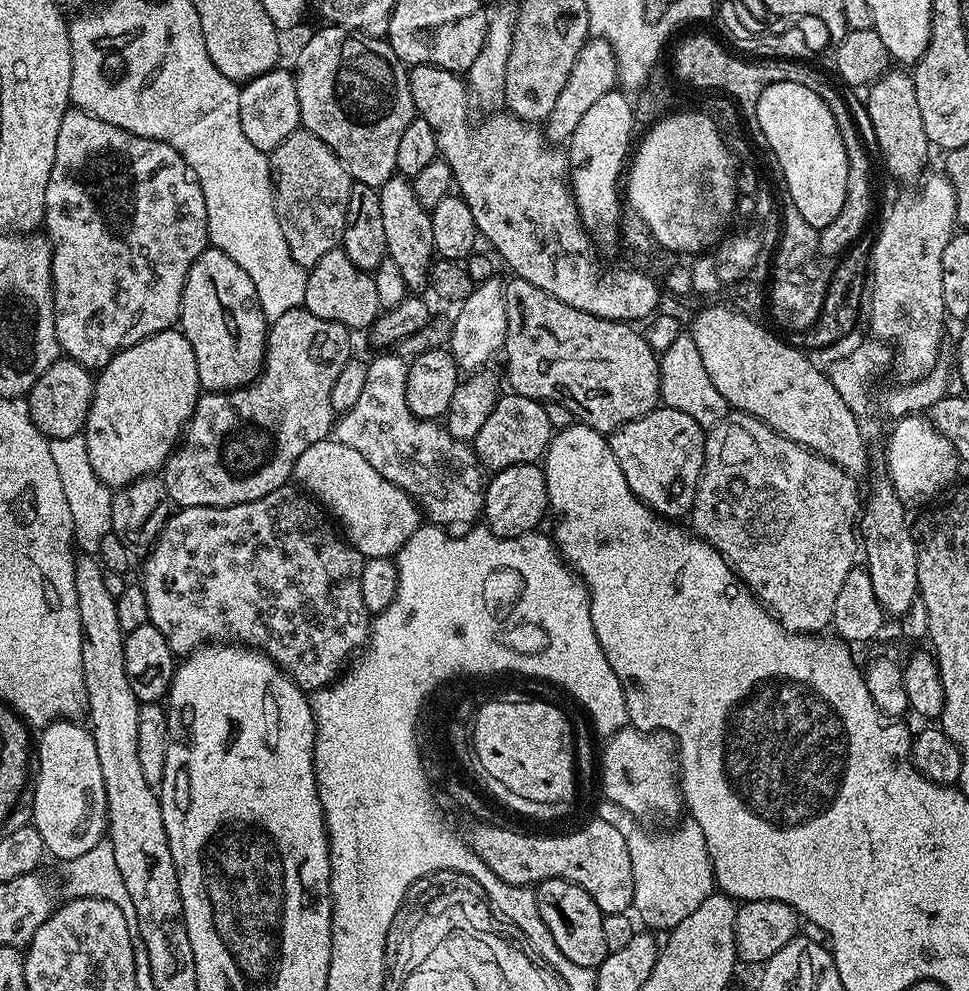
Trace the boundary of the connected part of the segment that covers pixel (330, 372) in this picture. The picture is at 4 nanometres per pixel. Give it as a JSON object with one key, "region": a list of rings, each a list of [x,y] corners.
{"region":[[[303,306],[294,310],[286,310],[286,314],[282,314],[282,318],[271,321],[268,330],[268,343],[264,346],[264,367],[260,375],[247,388],[236,388],[233,392],[204,392],[196,401],[196,408],[182,433],[182,443],[168,457],[162,469],[162,479],[168,491],[168,500],[177,509],[190,506],[229,508],[238,506],[242,502],[254,502],[254,498],[262,498],[274,490],[285,487],[293,479],[298,458],[302,458],[304,451],[309,446],[314,446],[314,442],[329,439],[330,433],[333,431],[334,411],[331,406],[331,391],[342,368],[346,366],[348,360],[353,359],[352,336],[353,333],[346,326],[342,326],[338,322],[330,322],[326,318],[318,318],[318,314],[310,314],[310,310]]]}

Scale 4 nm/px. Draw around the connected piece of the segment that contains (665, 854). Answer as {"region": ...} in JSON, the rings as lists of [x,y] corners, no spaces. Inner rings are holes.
{"region":[[[691,818],[685,819],[685,824],[679,824],[673,832],[652,833],[636,828],[627,833],[630,866],[634,866],[632,908],[652,930],[670,930],[678,926],[678,922],[694,914],[694,910],[698,910],[714,892],[712,863],[702,826]]]}

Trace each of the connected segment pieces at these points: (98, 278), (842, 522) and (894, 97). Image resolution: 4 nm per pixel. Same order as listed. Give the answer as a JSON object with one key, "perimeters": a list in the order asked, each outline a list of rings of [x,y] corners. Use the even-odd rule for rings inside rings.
{"perimeters":[[[[75,106],[69,107],[68,113],[62,118],[62,127],[58,130],[58,150],[54,154],[54,170],[50,170],[50,182],[46,186],[46,206],[44,207],[44,223],[42,228],[49,242],[52,243],[52,287],[56,290],[54,294],[54,310],[56,311],[56,333],[58,334],[60,350],[67,359],[76,360],[83,368],[89,370],[104,368],[122,350],[126,350],[130,346],[134,346],[154,334],[169,331],[179,321],[182,294],[186,286],[186,278],[190,274],[190,266],[194,266],[198,254],[202,254],[210,244],[208,238],[208,219],[206,218],[206,198],[202,194],[202,186],[196,183],[196,177],[192,175],[191,170],[188,169],[188,163],[180,157],[178,150],[174,150],[174,146],[170,146],[161,140],[142,138],[141,136],[130,134],[118,126],[110,126],[110,122],[102,122],[102,118],[94,118],[90,114],[86,114],[81,108]]],[[[733,411],[718,421],[713,428],[707,429],[704,437],[704,465],[698,482],[696,497],[690,513],[690,528],[700,539],[705,540],[718,554],[722,554],[725,562],[733,568],[737,577],[748,585],[753,596],[779,620],[783,628],[801,634],[820,634],[832,623],[834,602],[838,602],[838,590],[842,590],[842,582],[846,582],[846,574],[858,560],[858,517],[862,511],[862,492],[856,489],[857,481],[846,470],[842,470],[832,461],[816,452],[803,448],[798,442],[778,434],[768,424],[758,418],[748,416],[745,412]]],[[[896,71],[900,72],[885,72],[867,89],[868,120],[872,123],[872,132],[876,135],[876,144],[880,147],[880,156],[889,174],[900,180],[908,180],[911,176],[919,177],[925,171],[923,168],[928,160],[930,145],[926,138],[926,126],[922,126],[918,94],[914,94],[912,77],[907,71]]]]}

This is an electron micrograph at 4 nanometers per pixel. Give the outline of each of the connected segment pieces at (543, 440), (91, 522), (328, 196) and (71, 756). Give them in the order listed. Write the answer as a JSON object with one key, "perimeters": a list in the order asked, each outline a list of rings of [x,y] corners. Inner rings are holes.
{"perimeters":[[[[509,391],[507,395],[497,399],[490,418],[486,418],[486,423],[482,430],[478,430],[474,441],[477,460],[492,474],[510,466],[537,463],[548,451],[548,444],[554,435],[550,418],[546,418],[546,410],[541,401],[520,396],[514,391]]],[[[83,435],[49,440],[48,445],[54,463],[58,465],[58,479],[61,480],[62,490],[66,493],[66,506],[70,506],[75,547],[84,554],[99,553],[102,538],[112,535],[113,489],[103,484],[94,474]]],[[[302,126],[270,153],[270,163],[272,193],[276,195],[282,238],[286,238],[286,246],[290,246],[294,262],[310,269],[318,258],[341,247],[346,230],[346,206],[350,206],[350,190],[354,183],[352,175],[322,138],[310,134]]],[[[61,718],[53,720],[47,728],[39,733],[40,736],[40,769],[34,772],[34,818],[31,827],[38,830],[38,834],[42,834],[42,842],[44,843],[44,851],[49,857],[57,856],[60,862],[65,860],[76,860],[80,856],[84,856],[90,850],[100,848],[108,831],[108,803],[106,802],[106,782],[102,782],[102,766],[98,762],[98,749],[94,747],[94,738],[91,731],[83,723],[77,722],[72,718]]]]}

